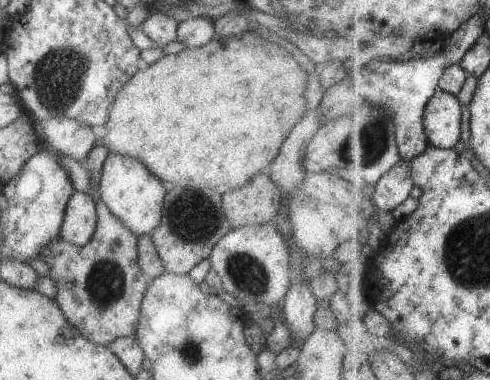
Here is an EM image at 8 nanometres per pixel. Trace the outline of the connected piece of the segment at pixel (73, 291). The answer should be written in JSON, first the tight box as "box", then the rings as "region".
{"box":[38,198,148,346],"region":[[[101,198],[94,201],[94,208],[96,224],[87,244],[73,246],[55,238],[41,248],[38,256],[49,269],[47,276],[56,289],[53,302],[63,318],[89,342],[107,346],[116,338],[131,336],[136,331],[140,302],[148,281],[137,264],[135,234],[107,210]]]}

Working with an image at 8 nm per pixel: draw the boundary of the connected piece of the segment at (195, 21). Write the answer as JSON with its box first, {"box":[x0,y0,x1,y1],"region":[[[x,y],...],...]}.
{"box":[176,13,215,47],"region":[[[202,13],[176,24],[176,41],[186,47],[200,47],[215,35],[213,21]]]}

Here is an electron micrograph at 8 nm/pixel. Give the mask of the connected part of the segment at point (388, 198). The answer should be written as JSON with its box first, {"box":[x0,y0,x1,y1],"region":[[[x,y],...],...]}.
{"box":[370,160,415,212],"region":[[[407,160],[393,166],[370,189],[374,203],[381,209],[392,212],[399,204],[403,204],[411,196],[415,185],[414,175]]]}

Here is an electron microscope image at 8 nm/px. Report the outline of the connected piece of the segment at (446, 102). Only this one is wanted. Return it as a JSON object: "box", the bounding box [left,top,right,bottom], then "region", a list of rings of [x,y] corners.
{"box":[424,88,461,149],"region":[[[439,88],[425,108],[424,125],[431,145],[442,149],[455,148],[461,140],[459,97]]]}

